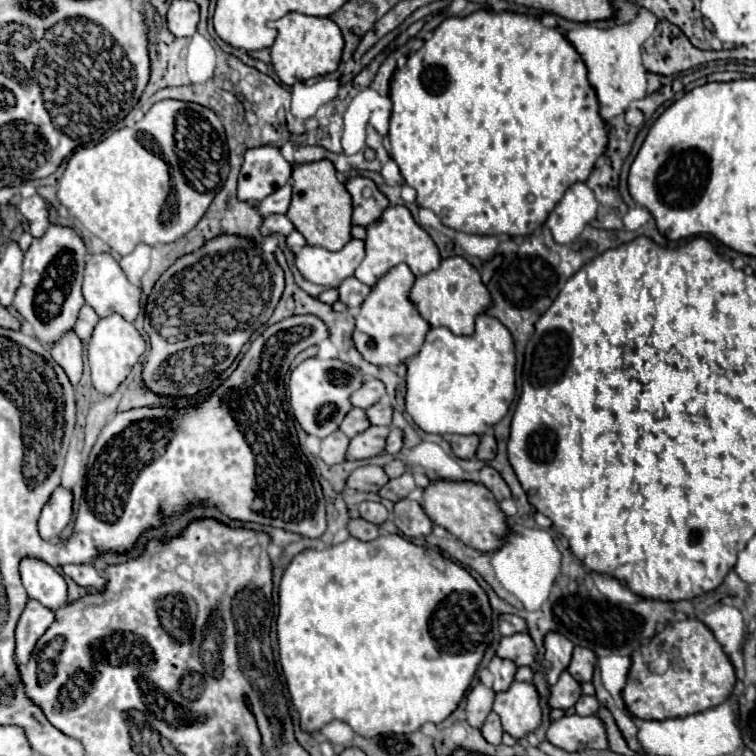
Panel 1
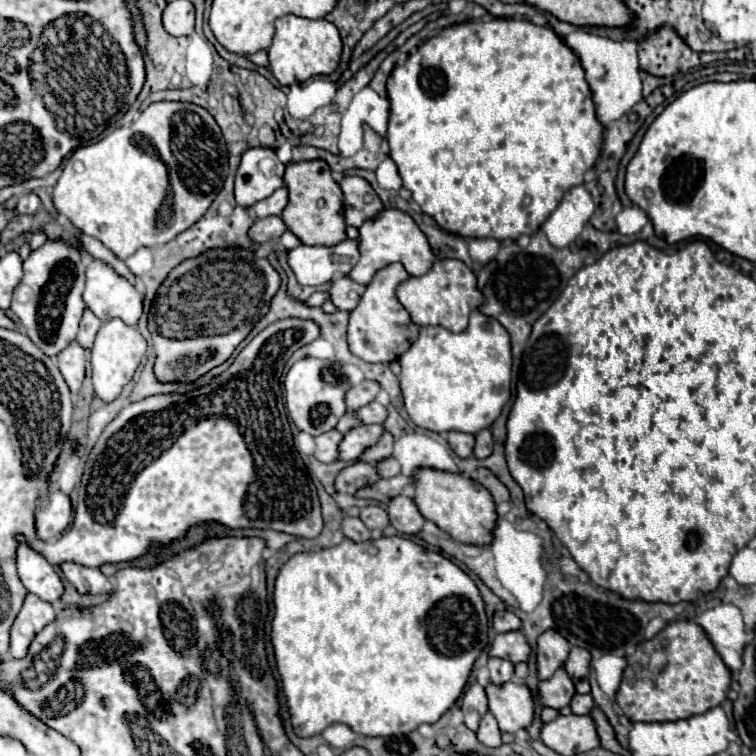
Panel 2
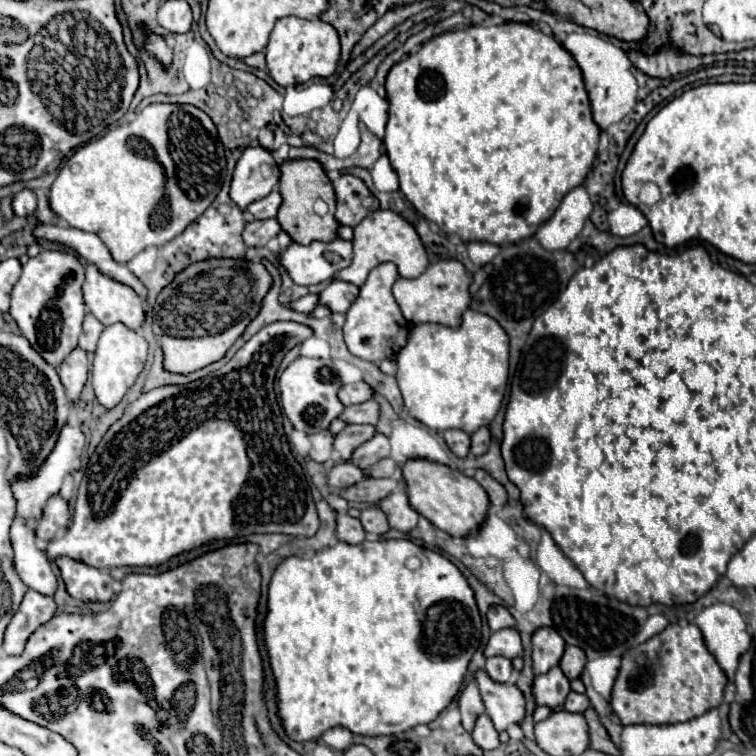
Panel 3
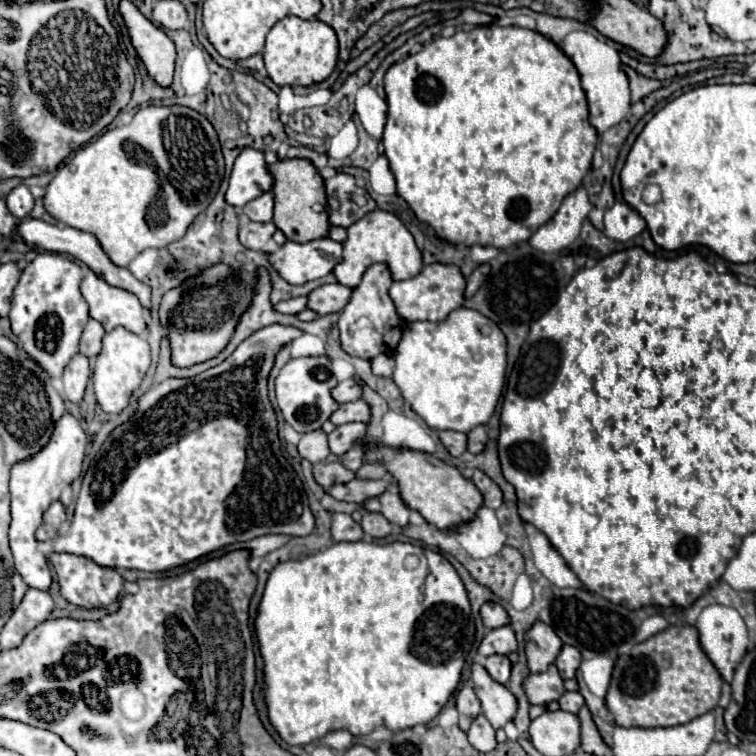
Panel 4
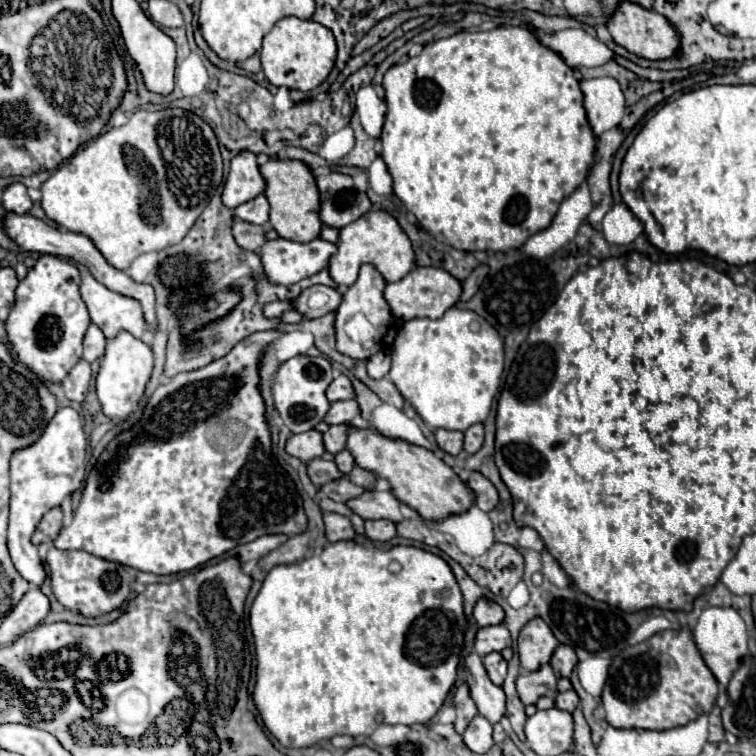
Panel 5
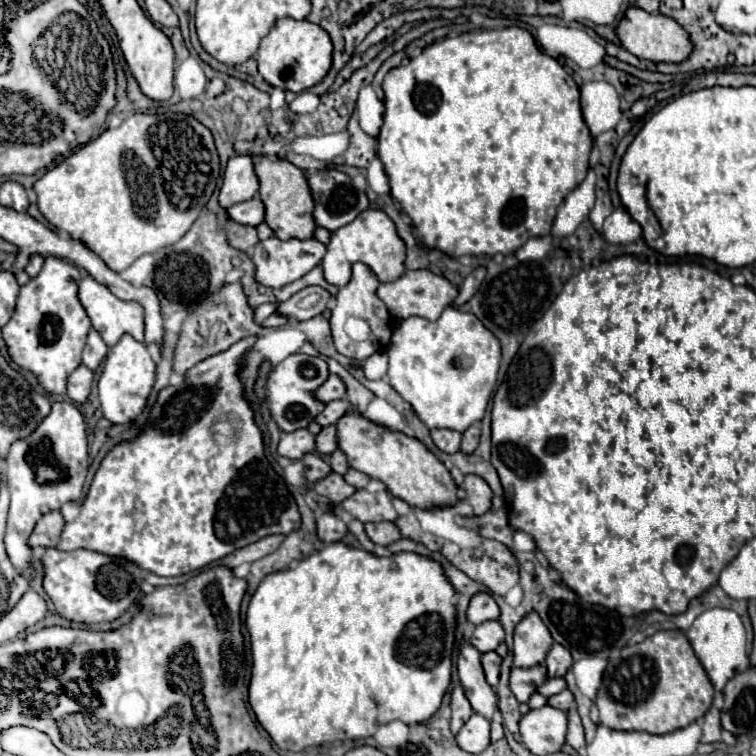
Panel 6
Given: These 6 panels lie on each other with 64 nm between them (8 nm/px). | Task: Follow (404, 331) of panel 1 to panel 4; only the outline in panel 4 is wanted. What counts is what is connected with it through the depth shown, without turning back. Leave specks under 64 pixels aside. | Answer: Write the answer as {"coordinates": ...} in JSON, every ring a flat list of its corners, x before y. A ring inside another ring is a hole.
{"coordinates":[[372,264,364,274,362,284,354,288,352,300,340,312,340,322,338,322,340,340,342,340,342,348,350,356,372,360,378,354,396,352,396,346,400,344,400,338,402,338,404,320,398,316,396,306,388,294,388,288,392,282,394,280,392,280,388,264]]}

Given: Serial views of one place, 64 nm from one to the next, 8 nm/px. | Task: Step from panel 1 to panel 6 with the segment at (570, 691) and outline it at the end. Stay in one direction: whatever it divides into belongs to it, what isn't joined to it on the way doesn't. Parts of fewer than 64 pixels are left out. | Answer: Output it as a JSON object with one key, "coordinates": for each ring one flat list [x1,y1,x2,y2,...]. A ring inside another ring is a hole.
{"coordinates":[[546,666,536,668,512,668,510,672,510,688,518,702,528,702,530,696,548,680]]}

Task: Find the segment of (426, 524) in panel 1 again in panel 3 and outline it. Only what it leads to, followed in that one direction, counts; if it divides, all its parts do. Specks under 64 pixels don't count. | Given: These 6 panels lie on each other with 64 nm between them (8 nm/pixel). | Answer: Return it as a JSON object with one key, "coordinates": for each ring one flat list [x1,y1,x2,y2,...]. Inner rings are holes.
{"coordinates":[[402,488,392,492,392,496,388,496,388,500,380,500,378,506,388,516,388,522,390,522,392,528,408,534,418,526,420,514,410,506,408,496]]}

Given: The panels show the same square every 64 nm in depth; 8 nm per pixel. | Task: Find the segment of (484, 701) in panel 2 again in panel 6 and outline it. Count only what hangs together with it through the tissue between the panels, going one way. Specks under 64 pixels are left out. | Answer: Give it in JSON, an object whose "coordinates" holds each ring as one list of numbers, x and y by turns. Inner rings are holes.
{"coordinates":[[456,686,456,688,452,690,452,702,450,702,450,706,452,706,450,728,452,728,454,734,458,734,460,728,464,726,464,722,474,714,468,698,464,696,464,688,462,688,462,686]]}

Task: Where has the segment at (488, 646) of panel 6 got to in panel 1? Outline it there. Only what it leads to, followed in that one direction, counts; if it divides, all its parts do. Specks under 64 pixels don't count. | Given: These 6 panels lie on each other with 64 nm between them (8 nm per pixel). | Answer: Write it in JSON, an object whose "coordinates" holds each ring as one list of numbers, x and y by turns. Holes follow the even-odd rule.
{"coordinates":[[514,634,508,638,502,638,498,652,500,658,508,658,516,662,518,666,532,666,536,662,536,644,530,638,530,634]]}

